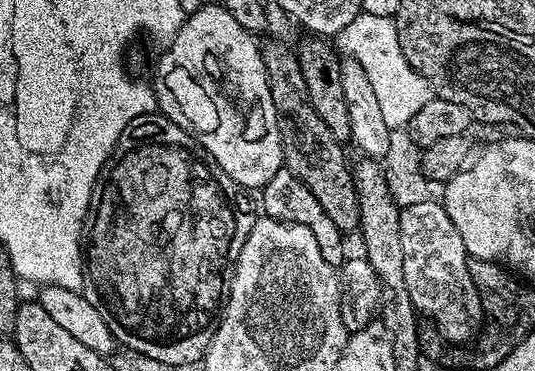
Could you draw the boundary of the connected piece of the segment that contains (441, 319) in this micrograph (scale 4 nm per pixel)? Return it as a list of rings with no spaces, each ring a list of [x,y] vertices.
[[[438,200],[408,204],[399,209],[398,215],[400,216],[400,245],[404,252],[404,284],[408,284],[408,296],[412,296],[415,310],[423,319],[433,323],[447,343],[470,341],[473,343],[484,319],[480,296],[472,284],[471,257],[464,248],[464,240],[460,240],[460,232],[456,232],[456,224],[448,220],[448,212]]]

